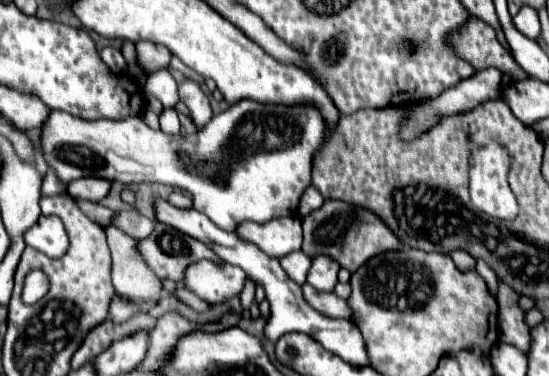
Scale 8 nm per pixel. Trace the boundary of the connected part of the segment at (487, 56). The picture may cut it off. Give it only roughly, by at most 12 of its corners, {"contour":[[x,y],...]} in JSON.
{"contour":[[469,20],[451,44],[475,70],[527,78],[483,20]]}

